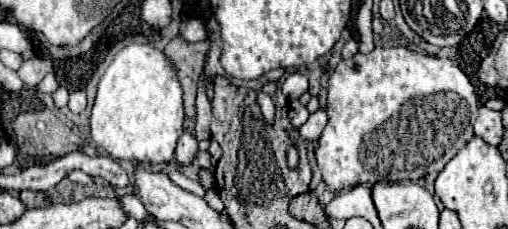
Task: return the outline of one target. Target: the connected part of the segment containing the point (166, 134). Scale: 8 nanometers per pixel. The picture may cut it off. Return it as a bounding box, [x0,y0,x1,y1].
[91,44,183,164]

